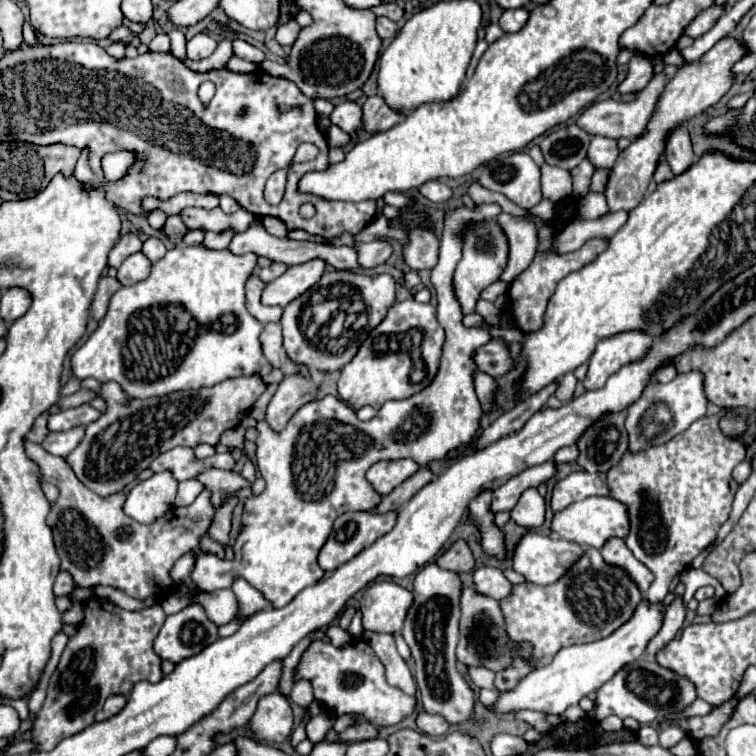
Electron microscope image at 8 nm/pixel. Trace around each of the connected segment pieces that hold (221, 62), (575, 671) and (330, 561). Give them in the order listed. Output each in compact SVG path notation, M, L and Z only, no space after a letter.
M224 38L218 42L216 50L212 52L212 56L204 58L202 60L190 60L186 58L184 64L194 70L194 72L210 72L210 70L218 70L226 66L228 58L232 56L232 40L230 38Z
M644 598L636 606L630 620L624 622L610 636L590 642L590 644L576 644L576 646L562 648L550 664L532 670L514 690L502 692L498 702L494 704L494 710L512 712L512 710L530 708L530 710L542 710L542 712L552 712L552 714L564 714L566 708L576 706L584 696L588 696L590 692L600 688L604 682L608 682L620 668L638 660L644 654L648 640L662 626L666 608L668 606L664 602L652 604Z
M358 510L358 512L344 512L334 520L334 528L326 540L326 544L320 550L318 556L318 564L326 570L332 572L338 566L346 564L348 560L352 560L356 554L360 554L364 548L368 548L376 538L384 536L386 532L390 532L396 524L396 516L398 510L390 510L386 514L374 514L374 512L366 512L366 510Z

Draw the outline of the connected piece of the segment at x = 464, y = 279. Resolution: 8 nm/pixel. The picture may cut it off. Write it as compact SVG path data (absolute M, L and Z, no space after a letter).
M494 220L470 226L464 232L464 252L462 252L462 258L454 272L454 294L456 294L456 300L462 306L464 314L470 314L476 310L480 292L500 278L500 274L506 266L506 260L508 260L508 242L506 242L504 232L500 230L500 226Z

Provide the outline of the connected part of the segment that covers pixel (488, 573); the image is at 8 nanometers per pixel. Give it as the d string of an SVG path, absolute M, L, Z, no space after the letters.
M484 566L474 570L474 586L478 592L484 592L486 596L492 596L496 600L504 600L512 594L512 584L502 574L502 570Z

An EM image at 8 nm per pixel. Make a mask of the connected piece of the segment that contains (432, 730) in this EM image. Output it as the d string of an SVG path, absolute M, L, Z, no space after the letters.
M420 712L416 716L416 726L432 738L440 738L448 732L448 722L442 716L432 716L432 714L426 714L426 712Z

